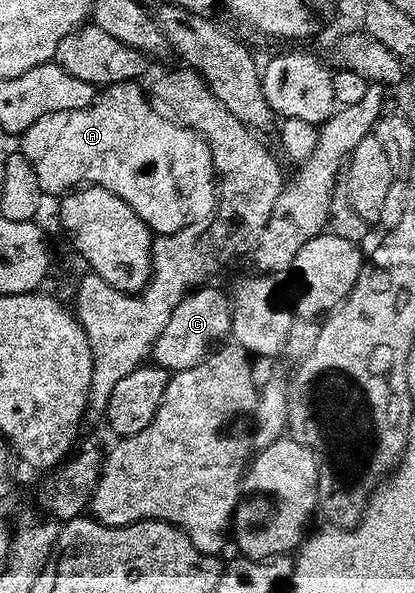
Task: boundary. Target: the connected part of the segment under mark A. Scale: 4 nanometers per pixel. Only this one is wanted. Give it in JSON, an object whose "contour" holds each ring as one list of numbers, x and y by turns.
{"contour":[[126,80,121,84,109,84,97,95,90,106,79,108,78,110,62,110,61,112,38,118,38,122,34,122,34,126,30,126,19,137,20,144,18,144,18,150,28,159,30,166,34,166,34,174,38,174,38,186,45,197,63,197,65,194,73,191,74,186,105,188,114,194,118,194,118,198,122,198,127,202,134,210,134,214,138,214,138,218,142,218,144,225,152,229,153,233,159,235,174,234,175,231,181,230,188,223,192,223,196,219,202,218,204,214,210,213,216,204,218,188,214,183,211,146,194,129,177,123,176,120,165,115,163,111,160,111,161,113,155,112,152,106,154,107,153,101,149,99,145,89,139,83]]}

